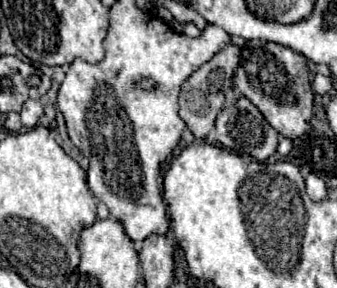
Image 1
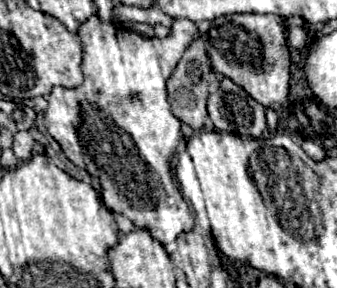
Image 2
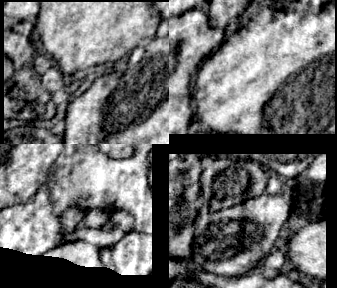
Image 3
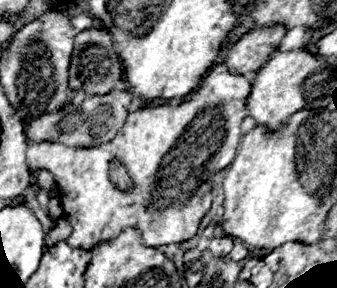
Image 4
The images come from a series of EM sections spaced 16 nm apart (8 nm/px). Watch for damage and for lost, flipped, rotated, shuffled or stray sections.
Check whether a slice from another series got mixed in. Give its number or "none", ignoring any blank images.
none

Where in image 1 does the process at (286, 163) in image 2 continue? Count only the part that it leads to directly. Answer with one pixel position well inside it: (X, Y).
(248, 228)

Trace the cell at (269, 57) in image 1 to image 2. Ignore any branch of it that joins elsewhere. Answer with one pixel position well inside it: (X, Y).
(249, 48)

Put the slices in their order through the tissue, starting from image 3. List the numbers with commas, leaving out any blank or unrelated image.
3, 4, 1, 2

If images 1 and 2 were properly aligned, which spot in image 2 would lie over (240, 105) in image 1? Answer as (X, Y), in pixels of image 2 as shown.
(224, 86)

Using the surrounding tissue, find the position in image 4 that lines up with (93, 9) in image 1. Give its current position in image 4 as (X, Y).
(99, 262)

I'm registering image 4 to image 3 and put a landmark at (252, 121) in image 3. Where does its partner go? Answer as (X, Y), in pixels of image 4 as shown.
(133, 47)

